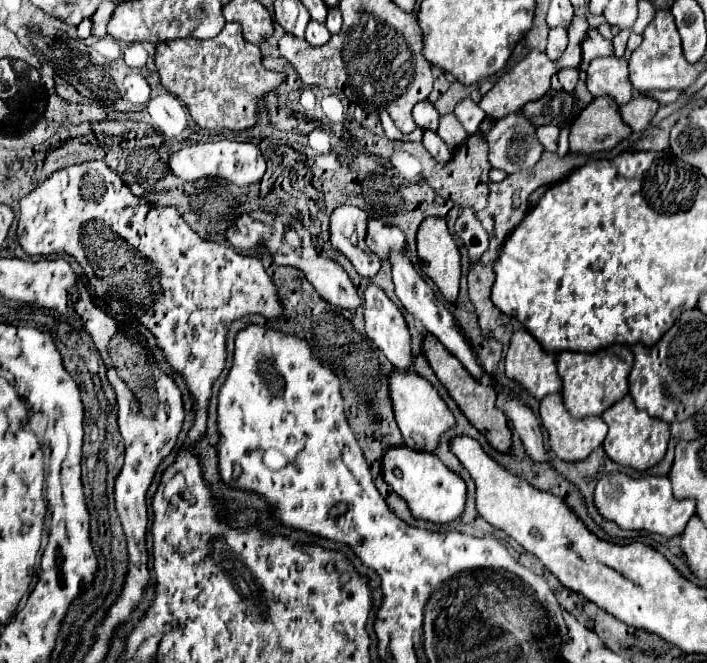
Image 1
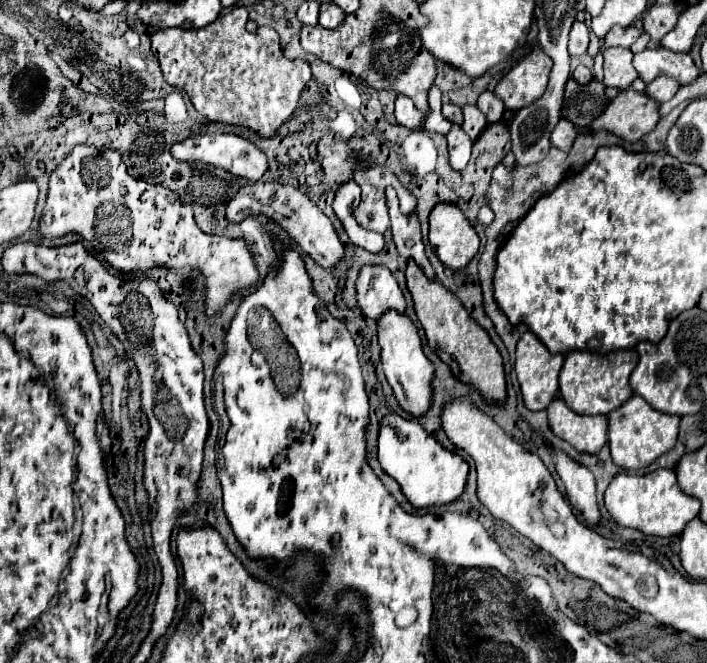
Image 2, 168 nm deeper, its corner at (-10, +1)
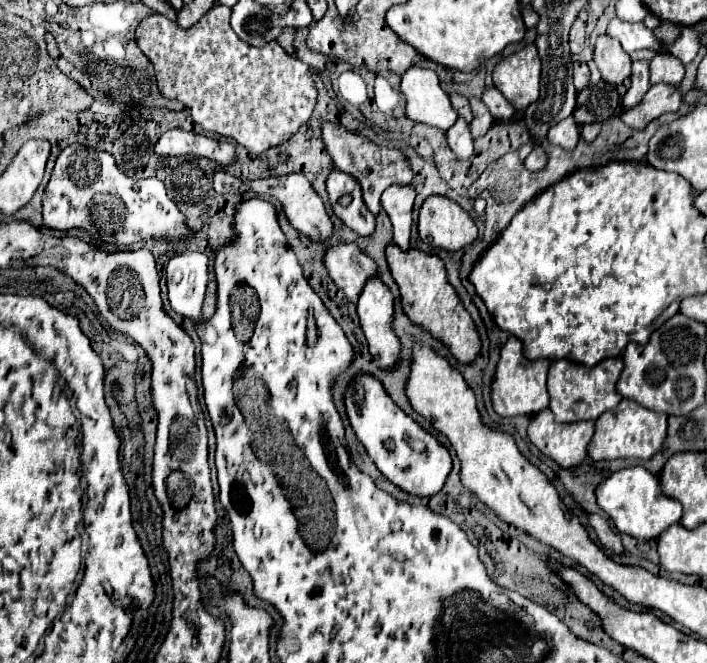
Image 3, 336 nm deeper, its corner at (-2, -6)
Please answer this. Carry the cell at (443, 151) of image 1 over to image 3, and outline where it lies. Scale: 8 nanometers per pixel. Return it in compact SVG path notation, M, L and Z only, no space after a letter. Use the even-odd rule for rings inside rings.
M457 118L457 122L445 132L445 136L455 158L459 158L459 162L467 162L467 158L471 158L473 154L473 138L469 132L469 124L463 118Z

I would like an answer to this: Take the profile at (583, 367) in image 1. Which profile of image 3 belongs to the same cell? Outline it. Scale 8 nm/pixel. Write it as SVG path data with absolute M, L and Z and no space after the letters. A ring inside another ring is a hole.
M607 358L591 368L579 366L571 360L555 360L549 368L547 390L551 396L549 410L553 410L557 422L577 422L577 420L597 420L603 412L615 408L621 402L621 394L615 384L623 370L621 358Z

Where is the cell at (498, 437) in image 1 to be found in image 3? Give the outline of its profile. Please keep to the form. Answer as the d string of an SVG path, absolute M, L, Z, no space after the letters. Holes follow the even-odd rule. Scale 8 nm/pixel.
M395 244L387 248L387 262L401 292L403 312L409 316L409 320L437 338L461 364L475 362L481 350L481 340L469 312L463 308L453 286L447 282L443 262L437 256L413 248L409 252L403 252Z

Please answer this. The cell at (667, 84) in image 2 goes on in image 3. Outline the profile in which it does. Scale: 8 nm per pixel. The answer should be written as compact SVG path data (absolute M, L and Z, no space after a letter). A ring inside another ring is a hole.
M655 56L651 60L651 84L669 84L669 86L679 86L681 80L685 76L685 68L683 64L669 56Z

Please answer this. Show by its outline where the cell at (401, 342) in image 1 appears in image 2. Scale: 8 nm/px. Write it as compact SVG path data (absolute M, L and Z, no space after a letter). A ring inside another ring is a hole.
M363 265L355 287L359 307L371 319L377 319L379 313L387 307L397 307L397 311L405 311L403 291L397 285L393 273L383 265Z

